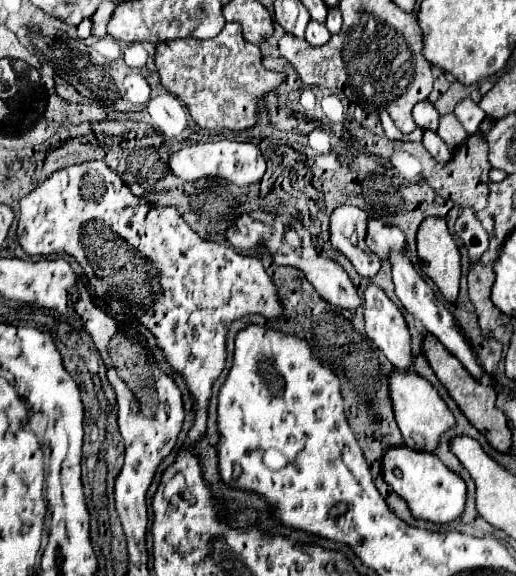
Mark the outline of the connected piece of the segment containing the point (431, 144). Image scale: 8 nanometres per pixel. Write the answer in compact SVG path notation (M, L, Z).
M423 132L423 146L427 148L427 152L439 162L439 164L447 164L451 158L451 150L445 146L445 142L435 134L435 132Z

